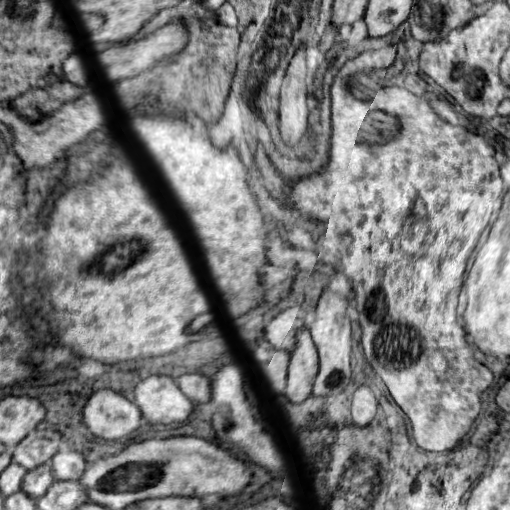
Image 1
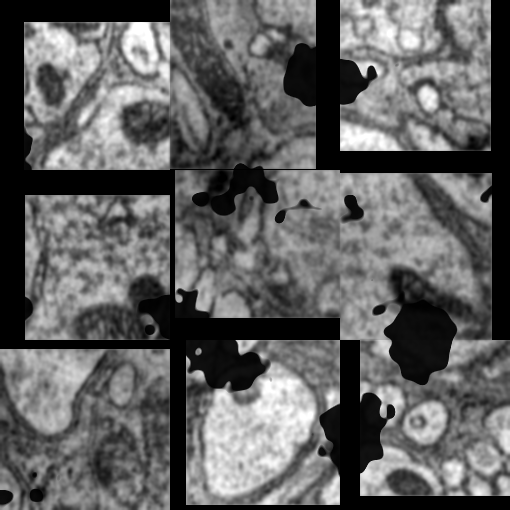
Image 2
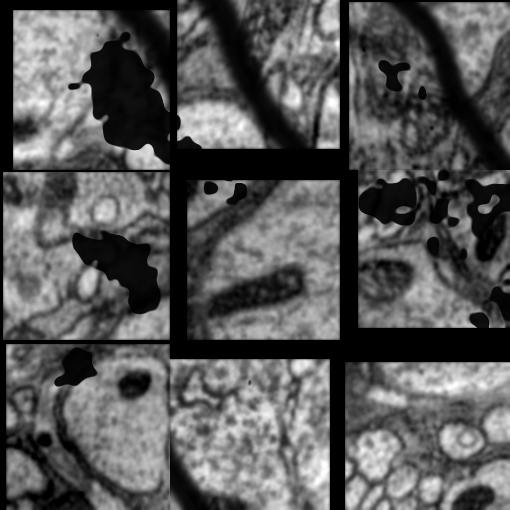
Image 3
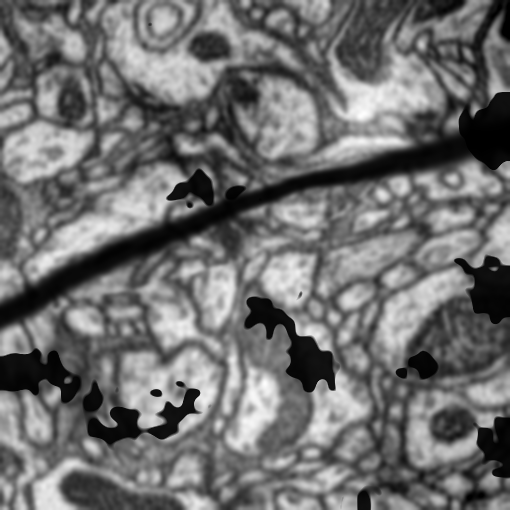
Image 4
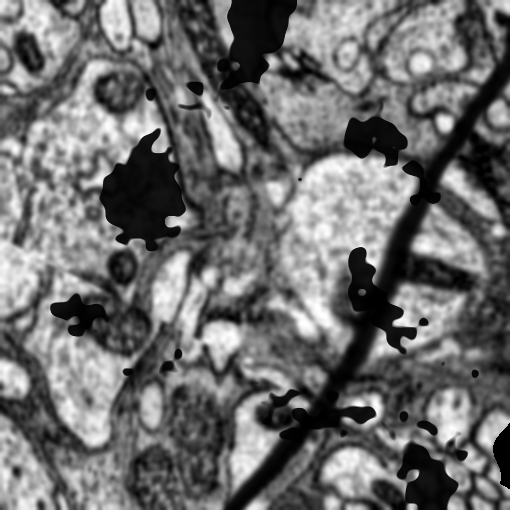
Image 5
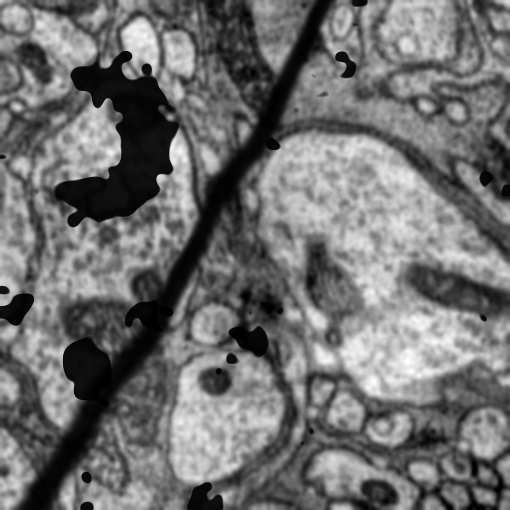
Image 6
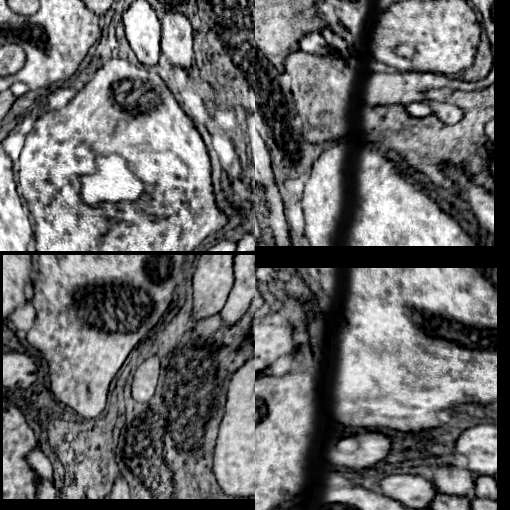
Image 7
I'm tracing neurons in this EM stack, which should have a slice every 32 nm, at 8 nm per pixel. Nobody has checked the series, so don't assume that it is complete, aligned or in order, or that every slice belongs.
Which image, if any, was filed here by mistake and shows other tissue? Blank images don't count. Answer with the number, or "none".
4

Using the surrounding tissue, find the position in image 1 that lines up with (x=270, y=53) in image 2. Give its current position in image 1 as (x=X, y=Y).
(x=217, y=22)

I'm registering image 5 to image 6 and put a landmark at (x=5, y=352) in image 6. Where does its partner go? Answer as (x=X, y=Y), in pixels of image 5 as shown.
(x=19, y=344)

